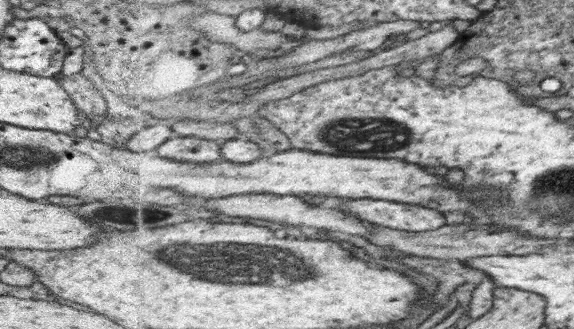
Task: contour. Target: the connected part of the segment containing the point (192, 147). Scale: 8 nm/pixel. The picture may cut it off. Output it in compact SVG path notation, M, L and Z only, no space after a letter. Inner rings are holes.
M198 137L173 138L165 142L158 150L160 157L199 163L200 165L215 164L223 159L222 142L207 141Z

